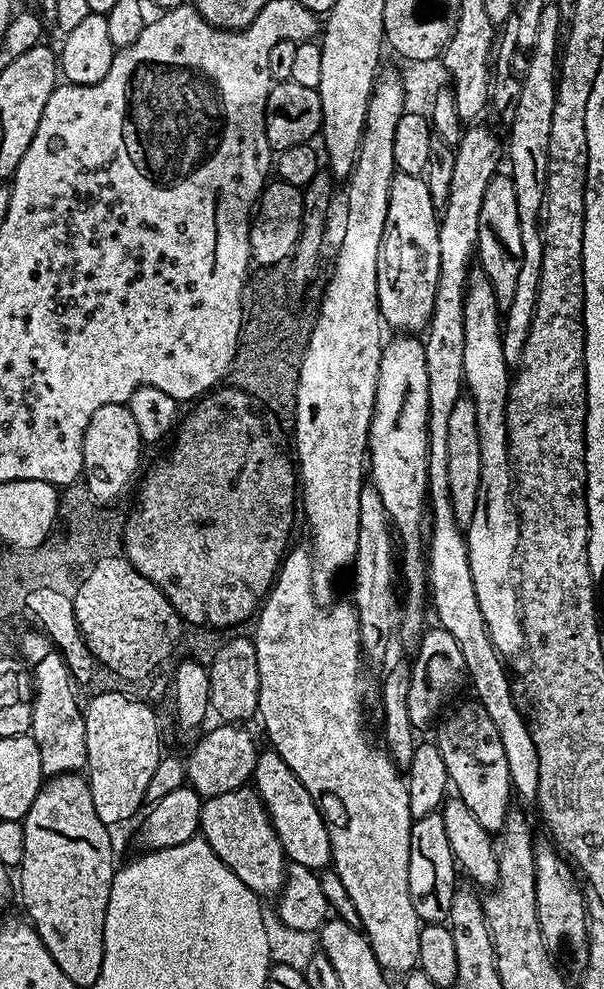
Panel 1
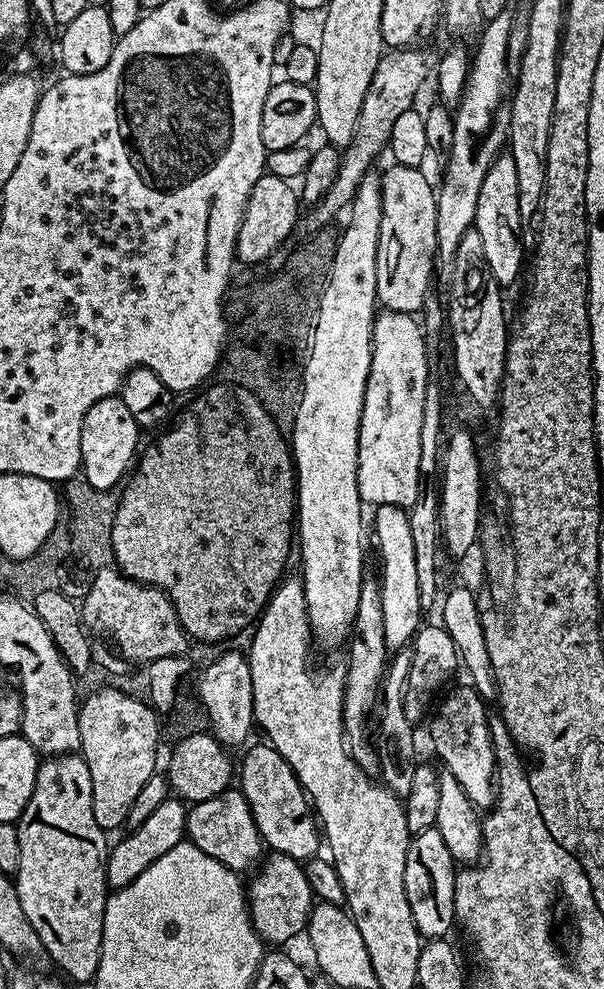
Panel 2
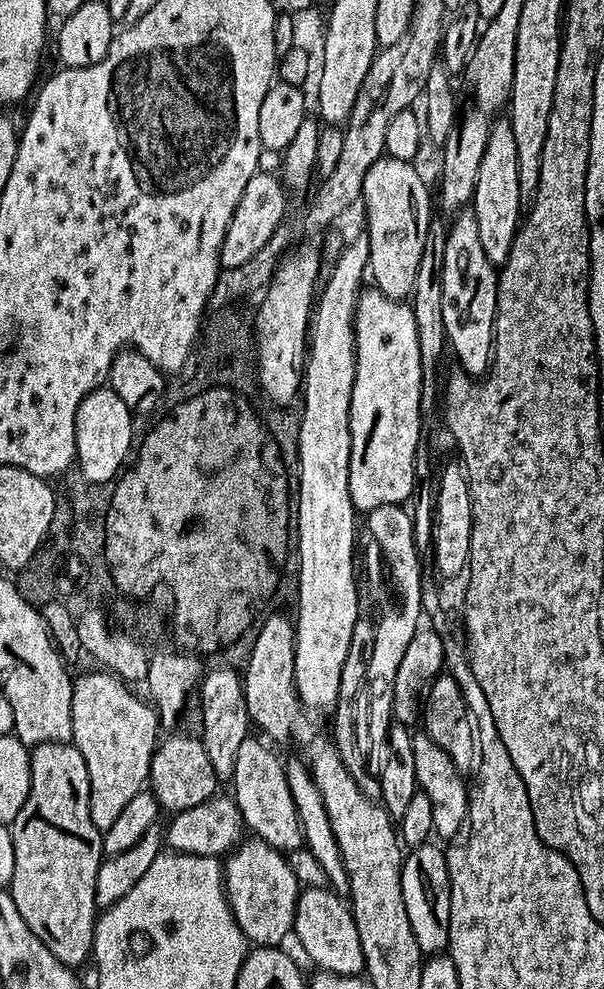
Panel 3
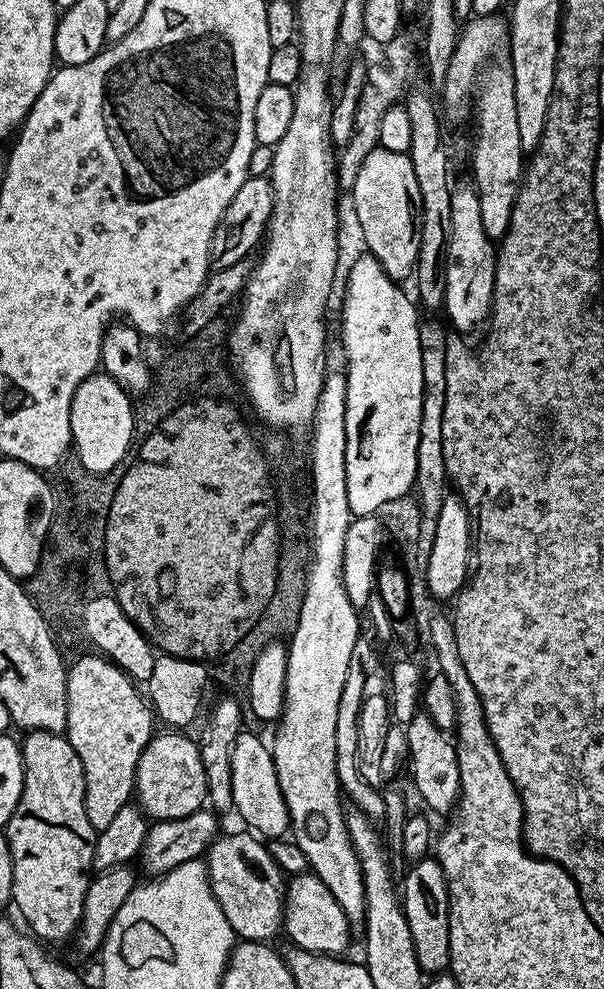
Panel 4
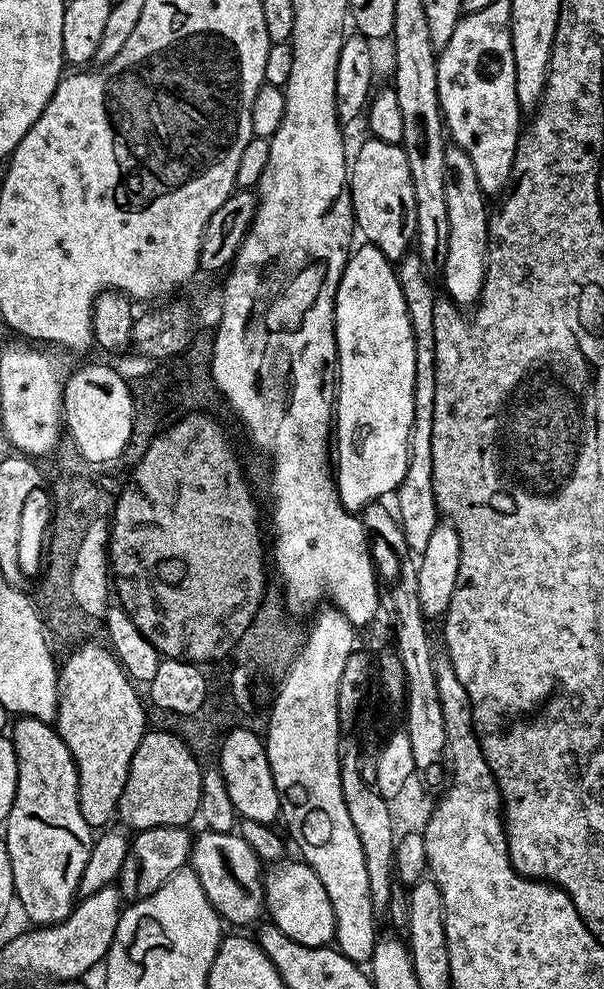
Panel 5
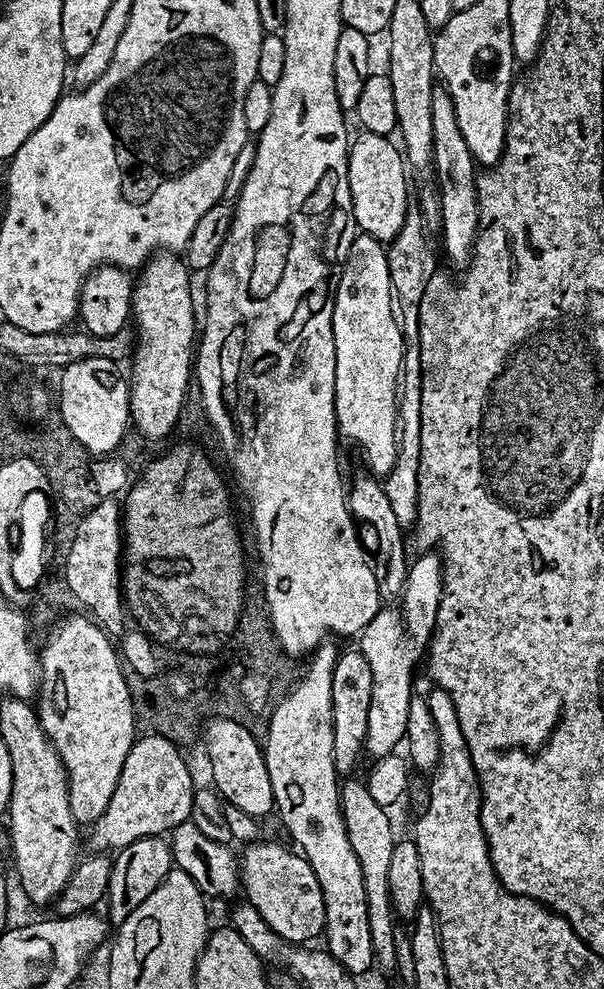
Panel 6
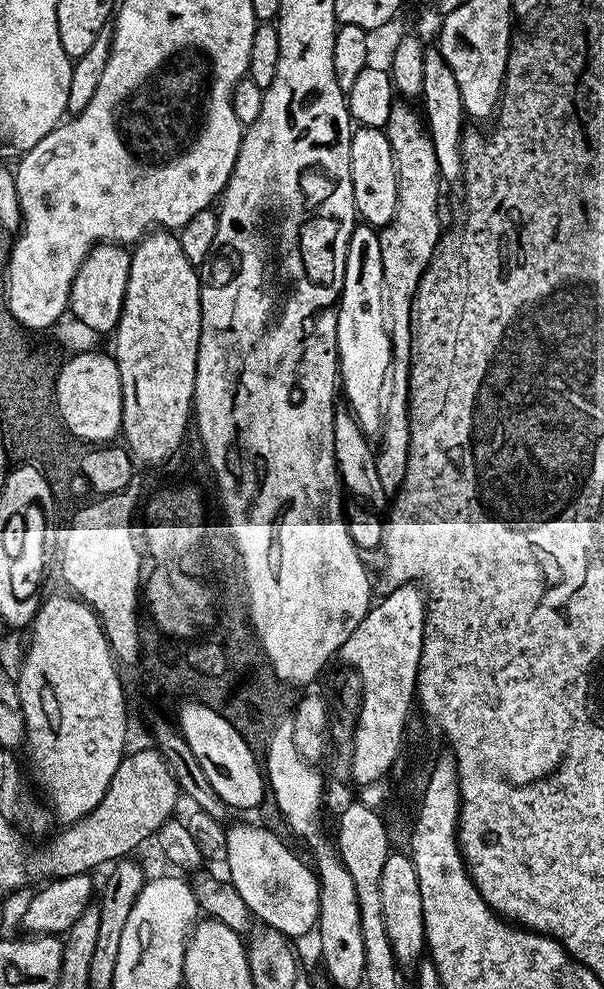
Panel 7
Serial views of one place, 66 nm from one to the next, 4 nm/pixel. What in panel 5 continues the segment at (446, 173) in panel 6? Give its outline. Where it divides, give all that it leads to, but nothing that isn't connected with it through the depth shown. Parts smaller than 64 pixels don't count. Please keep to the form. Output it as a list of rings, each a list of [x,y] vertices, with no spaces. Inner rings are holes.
[[[448,146],[445,150],[445,174],[447,217],[450,222],[450,238],[442,279],[447,299],[457,306],[475,305],[484,289],[484,275],[488,273],[488,221],[489,201],[482,186],[478,186],[478,174],[462,149]]]

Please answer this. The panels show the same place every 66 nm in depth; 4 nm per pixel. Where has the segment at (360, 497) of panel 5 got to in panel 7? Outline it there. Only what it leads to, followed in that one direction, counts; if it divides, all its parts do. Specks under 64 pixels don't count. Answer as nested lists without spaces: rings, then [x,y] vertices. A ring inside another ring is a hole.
[[[357,223],[350,234],[344,263],[344,281],[336,310],[336,355],[338,357],[338,384],[342,396],[348,399],[347,407],[355,416],[365,434],[376,434],[382,423],[380,418],[380,391],[388,373],[392,357],[392,339],[388,337],[386,323],[386,297],[384,294],[384,271],[382,270],[382,246],[379,231],[373,225]]]

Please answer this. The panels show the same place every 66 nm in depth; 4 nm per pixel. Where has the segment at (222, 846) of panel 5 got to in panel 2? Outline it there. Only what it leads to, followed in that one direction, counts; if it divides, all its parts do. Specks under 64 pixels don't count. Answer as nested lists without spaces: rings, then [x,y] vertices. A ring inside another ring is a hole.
[[[272,854],[263,861],[262,867],[255,873],[257,876],[253,878],[252,885],[247,885],[246,899],[252,925],[260,939],[269,945],[287,945],[308,927],[308,919],[314,907],[314,895],[304,867],[299,860]]]

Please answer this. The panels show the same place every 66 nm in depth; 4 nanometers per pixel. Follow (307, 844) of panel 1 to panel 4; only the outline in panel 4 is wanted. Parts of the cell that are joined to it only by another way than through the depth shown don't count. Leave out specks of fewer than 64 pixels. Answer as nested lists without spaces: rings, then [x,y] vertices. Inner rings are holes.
[[[248,730],[241,731],[230,758],[230,778],[234,786],[232,806],[235,815],[245,820],[253,833],[264,838],[280,838],[289,831],[288,811],[282,798],[282,790],[278,786],[278,774],[274,770],[272,750]]]

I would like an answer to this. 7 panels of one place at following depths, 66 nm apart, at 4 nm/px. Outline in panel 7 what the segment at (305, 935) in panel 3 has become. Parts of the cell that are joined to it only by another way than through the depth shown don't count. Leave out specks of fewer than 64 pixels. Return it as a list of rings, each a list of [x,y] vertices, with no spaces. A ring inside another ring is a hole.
[[[236,824],[224,833],[226,858],[228,859],[227,879],[236,887],[238,894],[242,894],[242,902],[246,902],[249,913],[261,925],[278,930],[289,938],[304,936],[311,928],[313,931],[320,922],[320,881],[316,879],[315,871],[309,865],[307,868],[284,845],[285,841],[281,837],[275,836],[268,828],[252,824]]]

